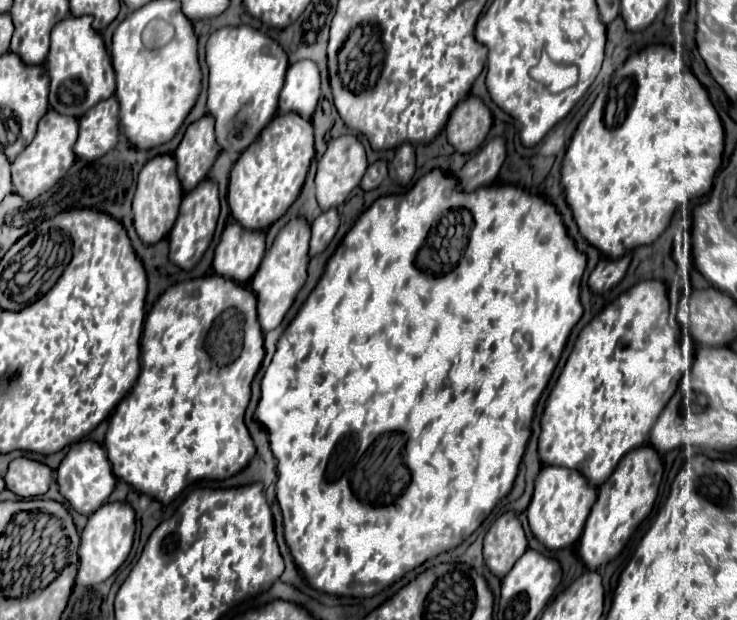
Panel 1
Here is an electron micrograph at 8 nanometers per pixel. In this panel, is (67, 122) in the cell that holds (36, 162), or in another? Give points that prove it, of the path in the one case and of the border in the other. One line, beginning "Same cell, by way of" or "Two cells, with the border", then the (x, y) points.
Same cell, by way of (38, 153)

